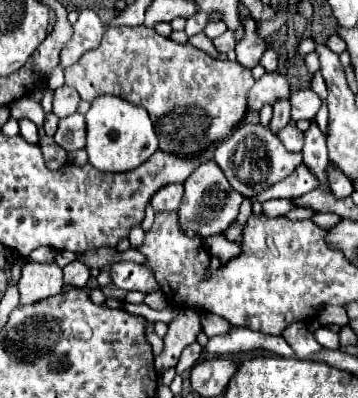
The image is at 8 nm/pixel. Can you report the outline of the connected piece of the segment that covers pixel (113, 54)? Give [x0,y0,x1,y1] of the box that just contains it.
[65,26,253,156]

